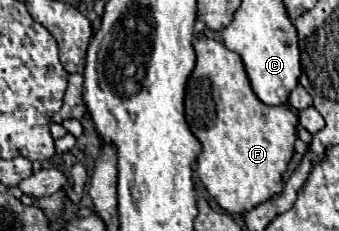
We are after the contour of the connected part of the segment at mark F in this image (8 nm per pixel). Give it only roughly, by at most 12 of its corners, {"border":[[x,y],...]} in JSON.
{"border":[[194,40],[184,110],[222,210],[282,192],[298,118],[240,56]]}

